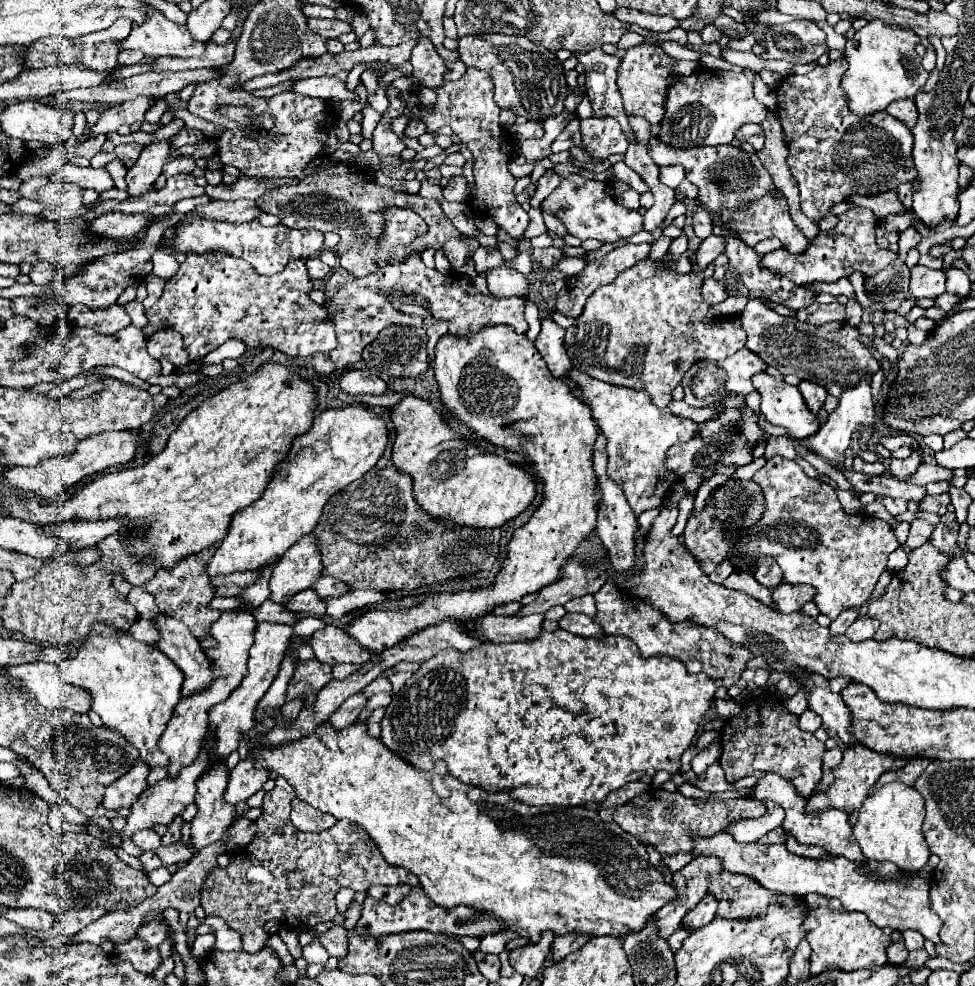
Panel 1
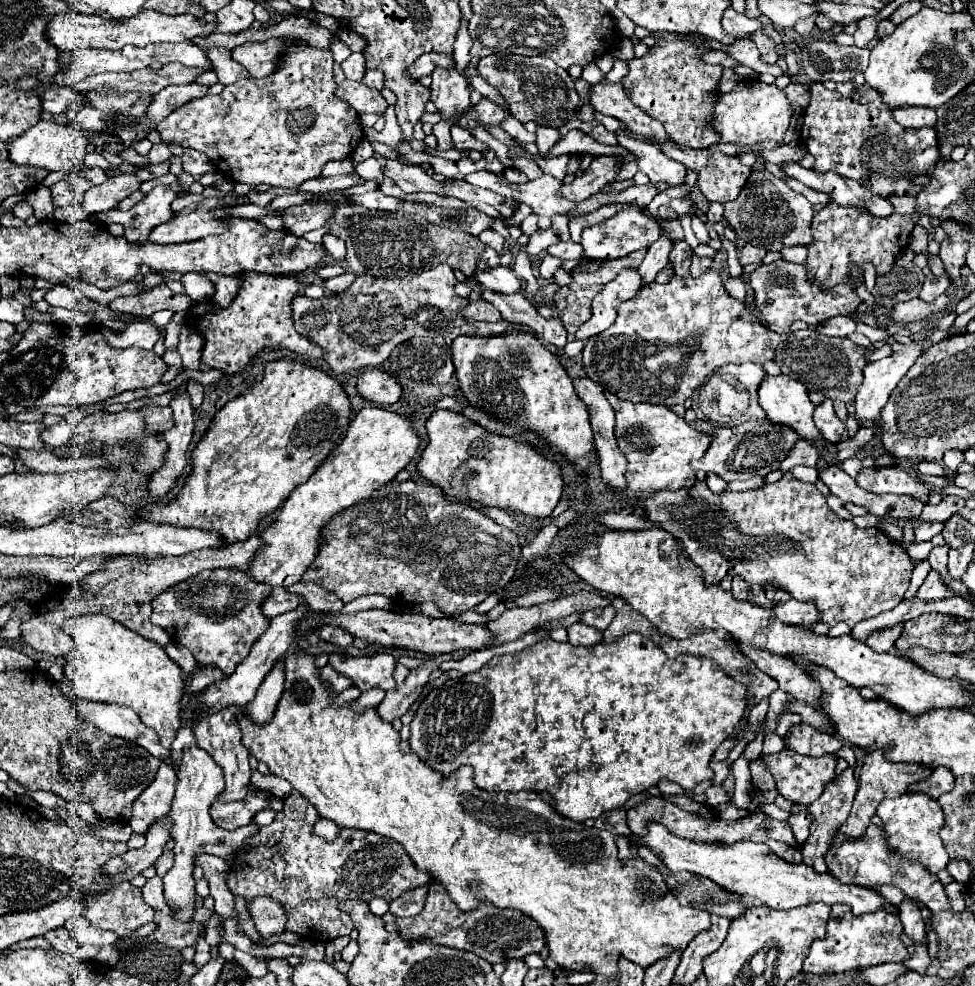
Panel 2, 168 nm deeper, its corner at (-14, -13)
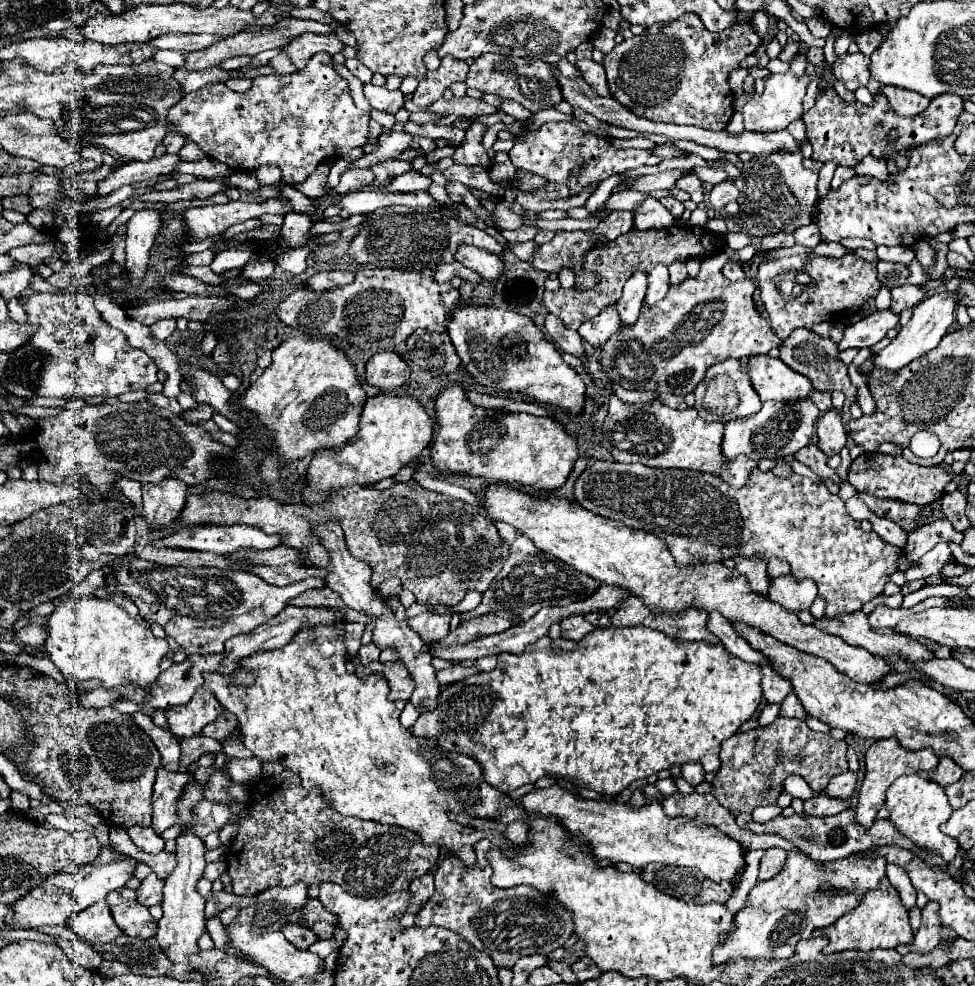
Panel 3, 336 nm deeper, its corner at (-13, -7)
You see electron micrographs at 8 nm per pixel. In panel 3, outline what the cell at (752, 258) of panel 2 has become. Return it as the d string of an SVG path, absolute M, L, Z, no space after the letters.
M777 233L777 235L767 235L761 239L761 249L779 249L779 247L793 247L795 245L795 237L785 235L785 233Z

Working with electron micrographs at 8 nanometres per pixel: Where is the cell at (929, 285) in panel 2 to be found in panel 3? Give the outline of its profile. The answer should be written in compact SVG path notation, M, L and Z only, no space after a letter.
M899 285L891 291L891 305L893 313L901 313L903 309L913 309L921 299L925 299L925 291L917 285Z

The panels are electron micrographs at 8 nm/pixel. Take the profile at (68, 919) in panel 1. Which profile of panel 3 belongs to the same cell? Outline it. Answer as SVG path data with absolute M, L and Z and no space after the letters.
M105 899L93 903L89 909L83 909L81 913L75 913L69 919L69 925L79 937L99 945L113 943L117 937L123 935L121 929L115 925L111 909Z

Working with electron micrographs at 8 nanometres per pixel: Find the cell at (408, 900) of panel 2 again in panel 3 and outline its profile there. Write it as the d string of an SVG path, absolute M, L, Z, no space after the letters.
M433 873L417 877L411 881L409 891L413 893L413 901L427 901L433 895Z

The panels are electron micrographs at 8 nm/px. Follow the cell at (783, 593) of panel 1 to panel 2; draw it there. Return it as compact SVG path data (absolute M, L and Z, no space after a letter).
M790 599L784 603L778 603L774 607L776 617L786 625L800 625L806 629L812 629L820 621L820 611L812 603L802 603L798 599Z

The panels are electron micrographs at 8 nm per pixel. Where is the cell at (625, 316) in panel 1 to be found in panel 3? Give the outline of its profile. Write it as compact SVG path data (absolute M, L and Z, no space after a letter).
M723 253L703 261L699 275L669 287L669 293L655 307L643 307L637 325L619 329L599 349L599 363L605 375L625 389L663 391L687 395L703 381L707 369L729 357L747 359L769 353L781 345L771 325L753 305L755 281L745 277L737 283L721 277Z

